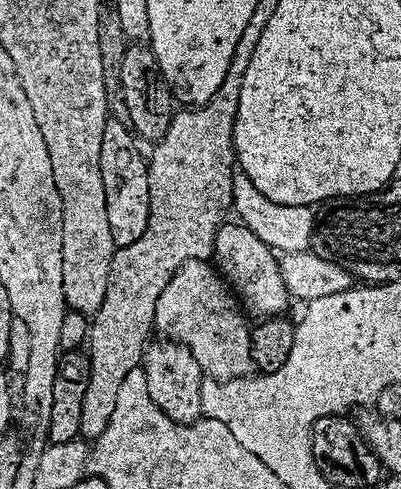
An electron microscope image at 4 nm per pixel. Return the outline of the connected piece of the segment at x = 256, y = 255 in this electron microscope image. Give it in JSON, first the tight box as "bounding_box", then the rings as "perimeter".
{"bounding_box":[213,220,289,316],"perimeter":[[[235,220],[230,222],[220,226],[219,231],[215,233],[213,258],[222,277],[230,283],[234,293],[238,295],[242,305],[248,311],[256,310],[259,316],[282,315],[287,302],[289,303],[289,295],[279,271],[279,258],[276,252],[266,246],[247,226]]]}

